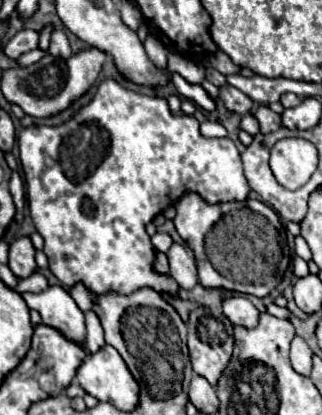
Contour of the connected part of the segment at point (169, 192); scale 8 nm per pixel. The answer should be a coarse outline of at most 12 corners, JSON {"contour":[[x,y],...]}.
{"contour":[[105,78],[27,126],[33,224],[63,286],[177,294],[145,224],[245,200],[237,146]]}

